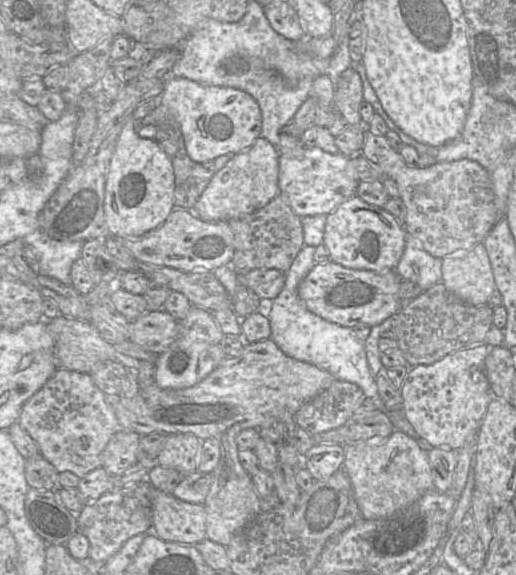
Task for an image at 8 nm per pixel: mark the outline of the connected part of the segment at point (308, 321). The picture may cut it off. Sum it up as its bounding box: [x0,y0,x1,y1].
[269,244,433,450]

